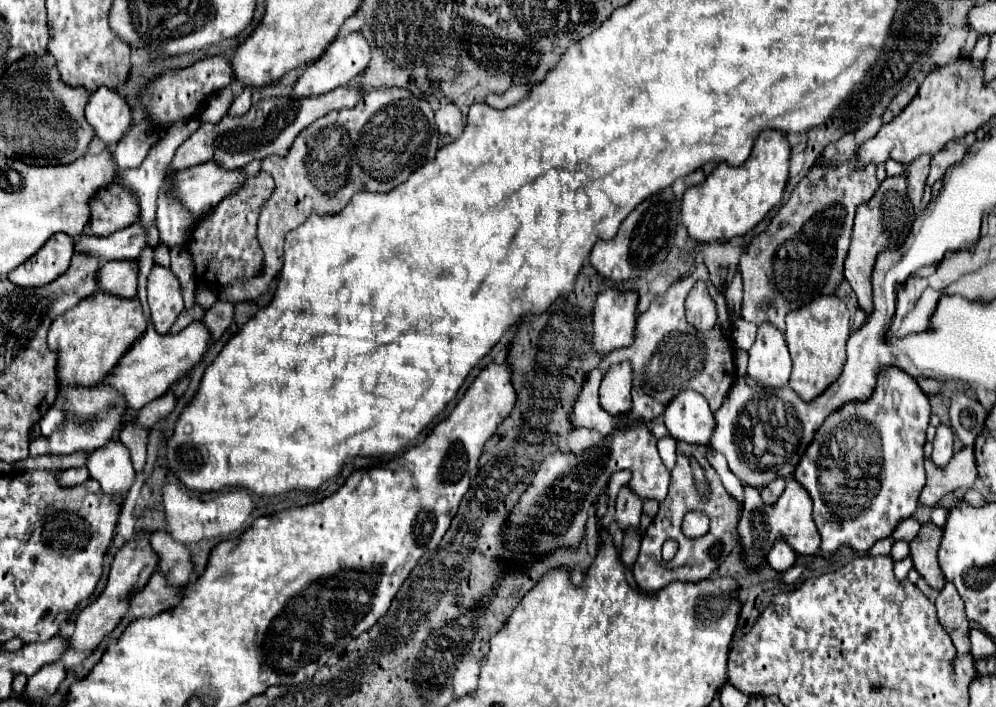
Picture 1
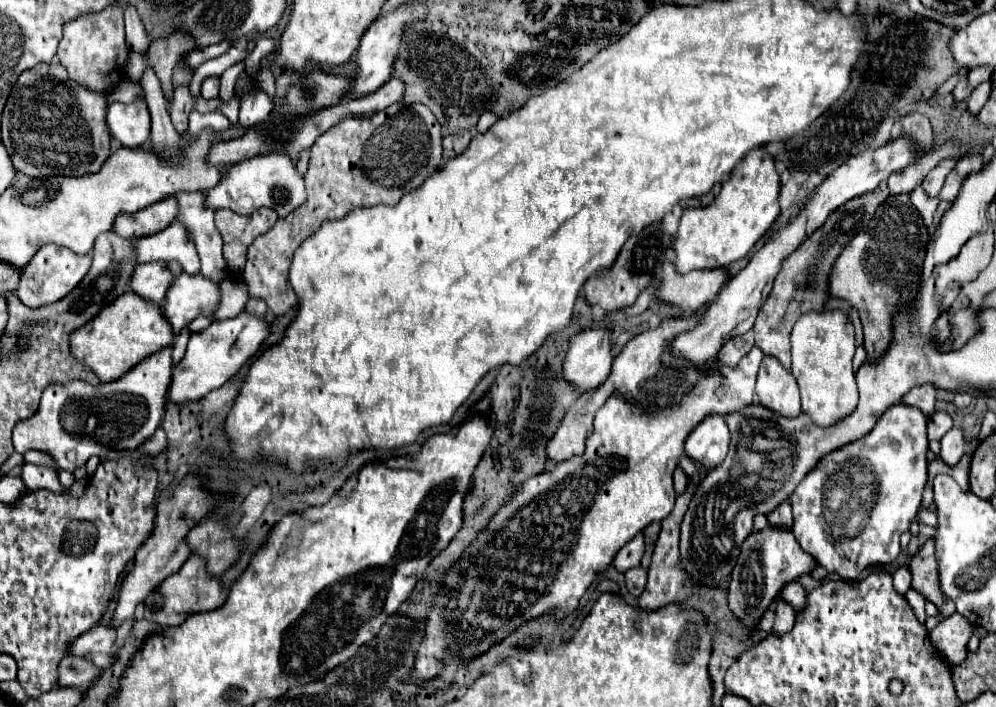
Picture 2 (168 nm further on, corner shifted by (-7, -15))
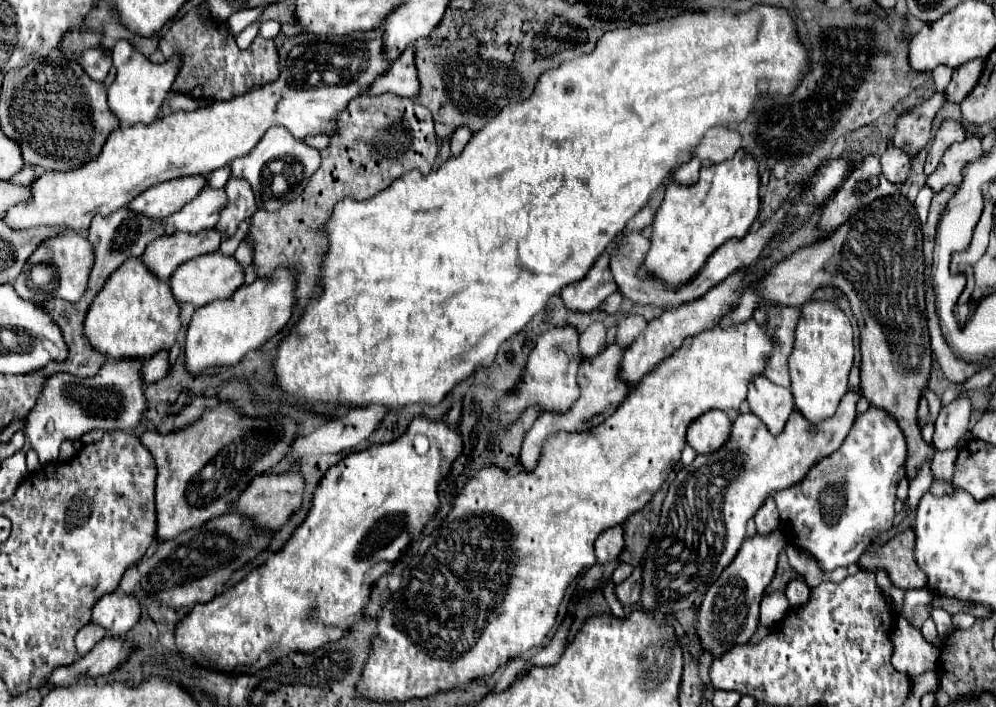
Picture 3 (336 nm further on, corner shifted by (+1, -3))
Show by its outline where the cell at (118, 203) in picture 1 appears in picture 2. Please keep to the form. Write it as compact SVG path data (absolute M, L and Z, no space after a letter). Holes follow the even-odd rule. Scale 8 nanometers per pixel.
M167 197L149 205L147 209L141 209L139 213L119 215L113 225L113 231L125 239L147 237L169 227L171 221L175 221L175 211L175 197Z

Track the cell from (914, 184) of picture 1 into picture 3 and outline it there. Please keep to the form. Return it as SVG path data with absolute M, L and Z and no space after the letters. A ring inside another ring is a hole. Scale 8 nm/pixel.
M953 119L945 121L939 127L939 131L937 131L937 135L929 147L929 155L927 155L927 163L925 163L925 175L931 175L937 169L937 165L939 165L939 161L941 161L941 157L949 145L963 141L963 139L965 139L963 125L959 121L953 121Z

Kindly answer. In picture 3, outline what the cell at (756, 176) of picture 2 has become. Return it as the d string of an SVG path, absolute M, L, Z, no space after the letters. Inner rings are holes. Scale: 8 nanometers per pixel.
M739 149L733 159L703 167L697 185L669 185L665 199L657 209L651 249L639 275L655 275L667 281L667 285L673 289L693 279L693 275L701 271L703 263L717 247L721 247L727 239L741 239L747 235L761 205L759 183L761 177L755 157L745 149Z

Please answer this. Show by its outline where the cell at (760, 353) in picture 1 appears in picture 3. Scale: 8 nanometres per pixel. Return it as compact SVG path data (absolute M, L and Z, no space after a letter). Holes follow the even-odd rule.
M757 375L749 383L749 409L777 435L795 409L793 393L787 387L771 383L767 377Z

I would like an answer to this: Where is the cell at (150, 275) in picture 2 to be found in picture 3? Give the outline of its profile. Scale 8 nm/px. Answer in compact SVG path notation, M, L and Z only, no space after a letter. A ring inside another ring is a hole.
M215 229L203 231L199 235L159 237L147 245L145 253L141 255L141 261L157 279L169 281L169 277L181 263L217 251L221 241L223 239L215 235Z

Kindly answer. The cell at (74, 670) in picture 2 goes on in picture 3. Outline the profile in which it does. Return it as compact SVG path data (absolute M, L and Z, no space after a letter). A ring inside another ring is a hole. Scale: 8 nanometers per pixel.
M85 625L79 633L77 633L77 639L75 639L75 645L77 645L77 653L79 657L87 655L101 639L103 639L103 631L95 631L95 627L91 625Z

